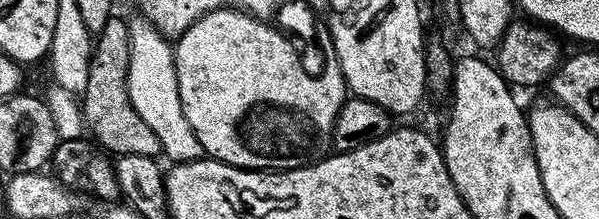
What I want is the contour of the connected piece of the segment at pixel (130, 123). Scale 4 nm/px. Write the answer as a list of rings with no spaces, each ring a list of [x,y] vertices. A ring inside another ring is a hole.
[[[119,19],[113,20],[106,30],[108,37],[108,61],[87,70],[82,108],[84,124],[101,149],[112,155],[146,155],[159,158],[162,150],[158,143],[158,135],[150,131],[146,119],[134,111],[134,103],[128,90],[128,72],[130,71],[130,35],[127,24]]]

